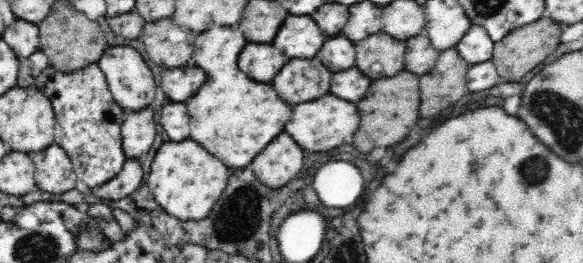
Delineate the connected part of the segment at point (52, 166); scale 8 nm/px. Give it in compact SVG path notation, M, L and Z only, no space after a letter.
M57 142L48 145L43 151L31 152L29 157L36 168L35 182L39 190L57 194L75 189L77 176L71 169L71 159Z

